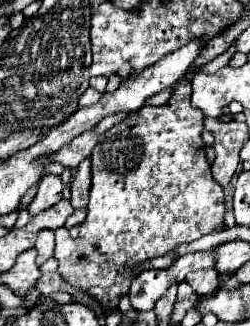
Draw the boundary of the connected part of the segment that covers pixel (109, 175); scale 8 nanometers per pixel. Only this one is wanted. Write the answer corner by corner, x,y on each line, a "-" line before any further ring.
178,80
176,86
174,86
174,92
168,100
168,104
162,104
162,106
144,106
136,112
130,112
124,120
120,120
118,124
114,124
114,128
106,130
90,160
92,160
92,188
90,188
90,202
88,202
88,216
86,220
78,226
78,238
72,238
70,230
68,228
56,228
54,230
54,236
56,236
56,248
54,248
54,258
58,260
58,272
62,274
64,280
68,280
72,286
80,288
82,292
86,292
88,296
96,298
104,308
116,308
118,306
118,298
122,294
128,294
128,288
130,288
130,280
134,278
136,272
124,272
124,264
136,264
136,262
144,262
148,258
156,258
156,256
162,256
170,250
174,250
178,244
182,242
194,242
206,234
212,234
212,232
222,232
222,206
224,206
224,192
222,192
222,186
212,178
212,172
210,172
210,164
206,160
206,148
204,148
204,142
202,142
202,112
198,112
198,108
194,108
190,104
190,82
188,80

